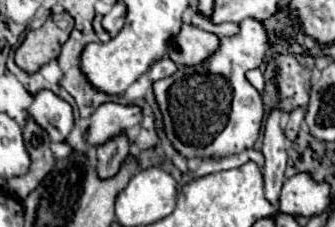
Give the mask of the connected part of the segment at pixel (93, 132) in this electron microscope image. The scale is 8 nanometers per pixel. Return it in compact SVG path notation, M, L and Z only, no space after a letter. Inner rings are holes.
M103 103L89 119L87 141L89 145L101 145L121 131L143 121L141 107L121 105L121 103Z

